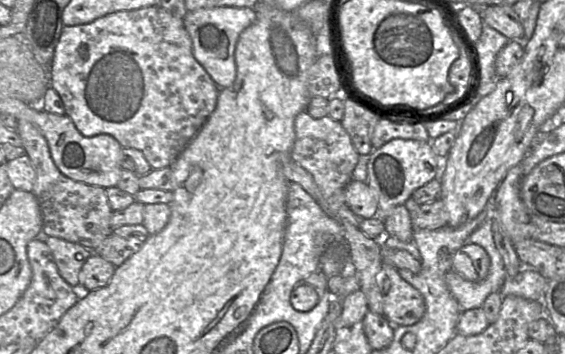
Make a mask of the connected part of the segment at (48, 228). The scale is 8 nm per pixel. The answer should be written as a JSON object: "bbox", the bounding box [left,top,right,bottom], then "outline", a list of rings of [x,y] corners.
{"bbox":[16,121,113,251],"outline":[[[17,121],[16,131],[36,172],[36,181],[32,192],[40,205],[43,217],[42,230],[48,236],[79,243],[89,251],[95,251],[113,233],[113,228],[110,225],[112,209],[105,189],[100,186],[74,181],[63,175],[56,167],[47,140],[40,130],[28,121]]]}

